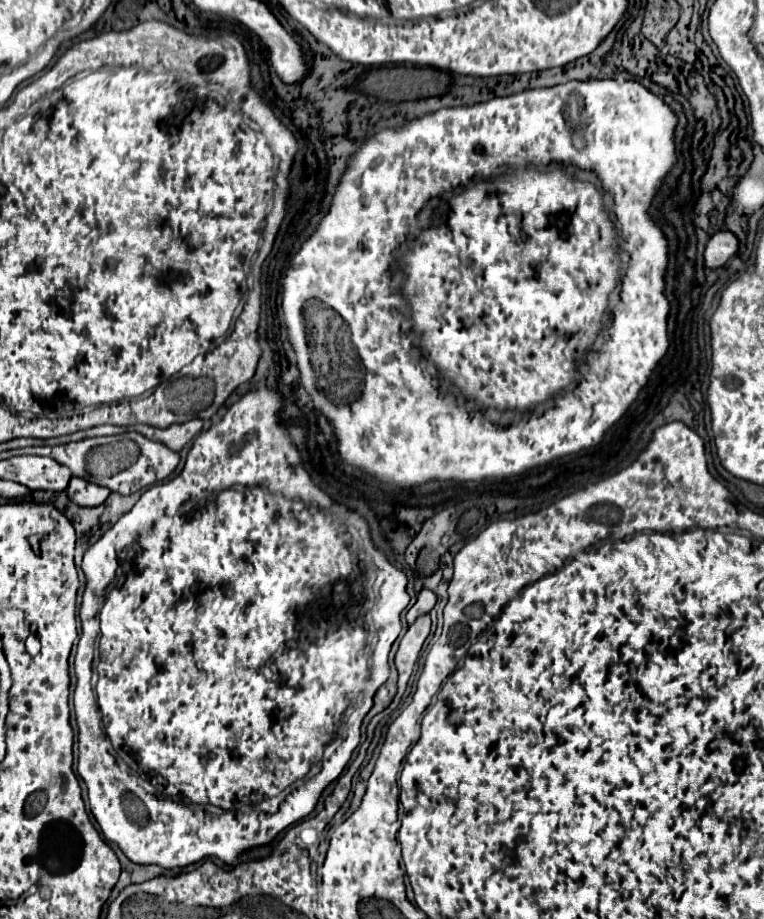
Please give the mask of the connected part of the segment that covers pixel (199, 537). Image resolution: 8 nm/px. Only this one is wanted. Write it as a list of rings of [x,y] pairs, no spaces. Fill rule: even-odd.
[[[258,388],[258,390],[250,390],[248,394],[244,394],[234,406],[228,408],[226,416],[224,416],[218,424],[210,426],[210,430],[202,432],[202,434],[194,440],[194,446],[192,446],[192,450],[188,452],[184,470],[182,470],[176,478],[172,478],[172,480],[168,480],[168,482],[164,482],[164,484],[156,484],[153,485],[152,488],[148,488],[148,490],[140,496],[140,500],[134,504],[134,508],[132,508],[130,512],[126,512],[126,514],[124,514],[108,532],[104,532],[104,536],[102,536],[96,544],[92,544],[92,546],[86,550],[82,560],[82,570],[84,570],[84,574],[86,574],[86,590],[84,590],[82,608],[80,608],[82,636],[80,636],[80,640],[78,640],[76,660],[74,660],[76,678],[78,678],[76,692],[74,692],[74,708],[76,708],[76,722],[78,722],[78,732],[80,732],[80,734],[78,734],[78,742],[80,742],[78,774],[80,774],[80,778],[84,780],[86,788],[88,788],[90,810],[92,810],[96,822],[100,824],[104,838],[110,840],[110,842],[114,842],[114,844],[118,844],[120,850],[128,856],[130,862],[142,864],[142,866],[156,864],[156,866],[160,866],[160,868],[164,870],[164,874],[162,875],[169,875],[170,877],[174,877],[181,873],[181,869],[177,870],[172,868],[184,868],[184,866],[191,864],[187,868],[184,868],[184,872],[190,872],[201,866],[202,861],[200,860],[206,860],[208,856],[218,856],[220,859],[213,857],[211,860],[215,862],[217,866],[225,868],[226,866],[234,866],[234,864],[238,862],[240,856],[241,860],[246,862],[253,858],[253,856],[254,859],[257,859],[265,858],[270,855],[273,850],[273,843],[270,842],[276,838],[278,832],[282,832],[282,830],[288,828],[290,824],[294,824],[294,822],[306,818],[312,810],[311,818],[315,817],[324,809],[325,798],[333,792],[336,784],[336,782],[332,782],[332,780],[336,780],[338,774],[343,772],[352,753],[354,752],[355,754],[359,751],[360,739],[361,743],[366,740],[366,729],[370,720],[389,706],[397,692],[398,672],[394,665],[394,657],[398,650],[400,640],[409,627],[405,618],[406,613],[417,600],[417,593],[414,590],[414,577],[408,580],[402,570],[394,568],[394,566],[388,562],[388,558],[384,556],[384,552],[371,542],[372,539],[370,530],[368,530],[368,524],[366,524],[366,520],[364,520],[358,512],[350,512],[344,504],[334,502],[334,500],[330,498],[328,492],[324,492],[322,488],[318,488],[318,486],[312,482],[310,474],[306,472],[306,468],[304,468],[304,464],[302,464],[302,458],[300,458],[300,452],[298,452],[296,444],[292,442],[292,438],[290,438],[286,426],[280,424],[280,410],[282,410],[282,406],[284,406],[282,400],[284,400],[282,394],[276,392],[276,390],[270,390],[270,388]],[[136,532],[142,532],[142,534],[138,536],[138,546],[140,546],[138,566],[140,566],[140,570],[138,570],[138,572],[130,572],[126,580],[114,580],[114,572],[116,572],[116,568],[118,568],[116,552],[128,548],[128,544],[132,544],[132,540],[136,538]],[[330,606],[334,608],[332,614],[328,614],[328,608],[330,608]],[[99,612],[100,662],[98,662],[98,666],[96,666],[96,670],[98,670],[96,694],[98,694],[98,708],[100,708],[100,710],[98,710],[96,704],[94,704],[94,698],[96,698],[96,696],[94,696],[92,686],[90,686],[92,678],[92,658],[94,658],[94,646],[96,646],[96,636],[98,636],[96,616]],[[400,614],[402,614],[402,624],[400,624]],[[100,712],[102,712],[104,730],[102,730],[102,722],[100,722]],[[104,732],[106,732],[106,736],[110,738],[110,742],[112,742],[114,750],[118,752],[118,756],[120,756],[126,764],[130,764],[130,772],[134,774],[134,768],[144,768],[146,776],[136,775],[136,778],[134,778],[134,776],[128,776],[128,772],[124,772],[124,770],[118,768],[118,764],[114,762],[114,758],[106,752],[106,736],[104,736]],[[334,738],[340,738],[340,746],[338,746],[338,750],[334,752],[334,756],[330,756],[330,760],[326,760],[326,762],[322,764],[322,770],[320,770],[314,778],[308,778],[300,788],[292,790],[292,794],[286,796],[286,800],[282,802],[282,806],[280,806],[280,810],[278,810],[276,814],[262,814],[262,812],[248,812],[248,814],[242,814],[242,812],[228,812],[228,810],[256,808],[256,806],[262,804],[264,800],[270,800],[270,798],[278,796],[280,792],[284,792],[284,790],[286,790],[288,786],[292,786],[294,782],[304,780],[306,774],[312,770],[312,766],[316,766],[318,762],[322,762],[324,750],[326,750],[326,746],[328,746]],[[146,778],[148,778],[148,780],[150,780],[150,778],[156,778],[158,784],[164,786],[164,792],[166,792],[168,796],[172,796],[174,800],[162,800],[162,798],[156,798],[156,796],[146,796],[146,790],[140,788],[141,781]],[[176,800],[192,800],[192,802],[198,802],[198,804],[212,804],[212,806],[218,806],[218,808],[222,808],[222,810],[226,810],[226,812],[222,812],[220,816],[210,818],[208,814],[196,812],[192,806],[180,804],[180,802],[176,802]]]

